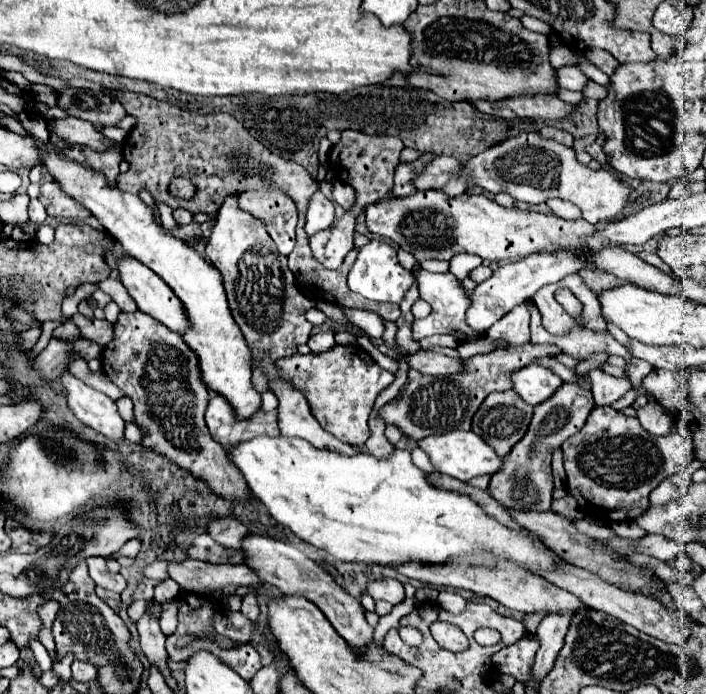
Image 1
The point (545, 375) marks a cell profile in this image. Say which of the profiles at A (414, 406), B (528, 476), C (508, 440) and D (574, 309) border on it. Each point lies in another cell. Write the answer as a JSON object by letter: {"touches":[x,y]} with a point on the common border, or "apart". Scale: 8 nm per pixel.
{"A":{"touches":[520,369]},"B":{"touches":[550,397]},"C":{"touches":[523,398]},"D":"apart"}

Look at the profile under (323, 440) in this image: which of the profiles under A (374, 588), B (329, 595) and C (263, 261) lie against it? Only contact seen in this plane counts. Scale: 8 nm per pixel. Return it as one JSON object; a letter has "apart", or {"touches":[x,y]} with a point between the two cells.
{"A":"apart","B":"apart","C":{"touches":[264,369]}}

